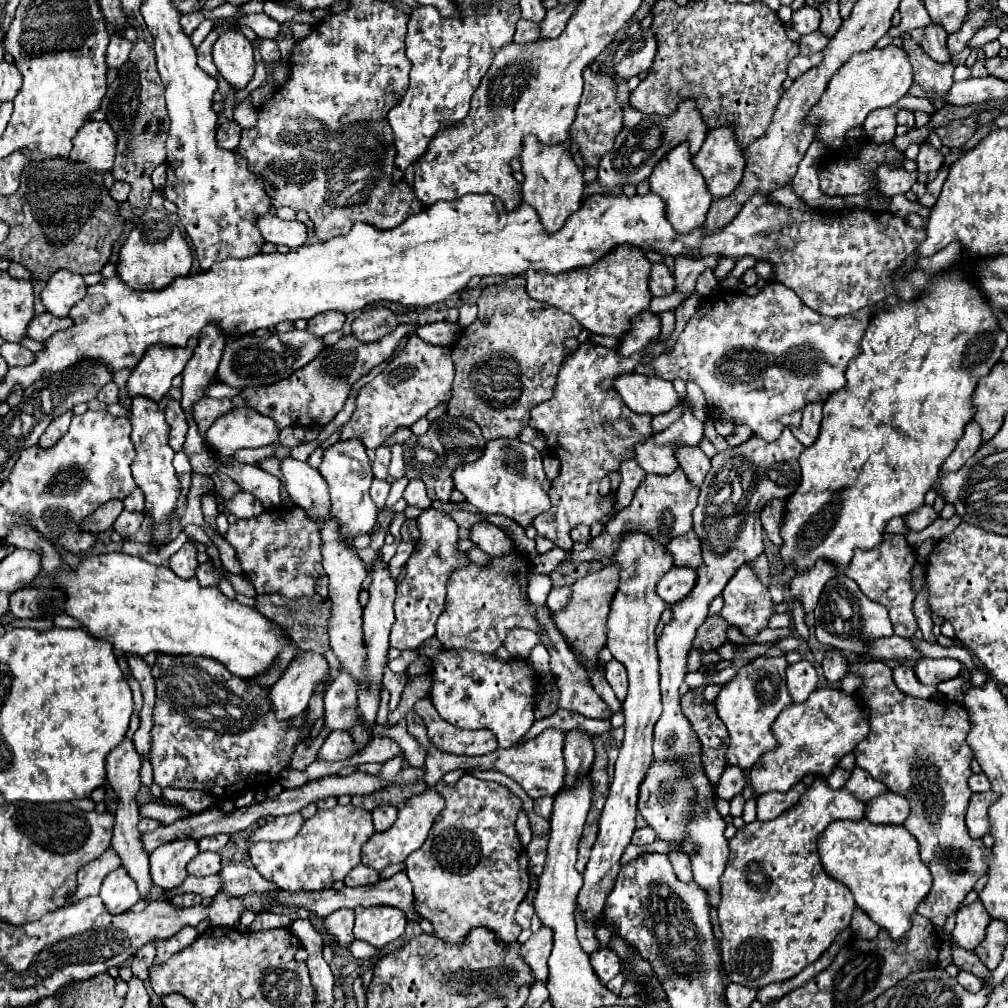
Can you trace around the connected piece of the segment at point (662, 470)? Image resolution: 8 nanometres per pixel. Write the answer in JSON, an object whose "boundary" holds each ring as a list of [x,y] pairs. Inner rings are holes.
{"boundary":[[[684,406],[684,418],[674,422],[662,432],[656,432],[646,442],[636,446],[636,462],[648,472],[666,476],[678,468],[676,450],[680,446],[700,446],[704,424],[696,420],[688,406]]]}

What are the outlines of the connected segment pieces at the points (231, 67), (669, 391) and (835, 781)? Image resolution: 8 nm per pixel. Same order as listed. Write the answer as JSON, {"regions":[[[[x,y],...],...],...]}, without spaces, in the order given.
{"regions":[[[[226,30],[218,36],[212,48],[218,72],[232,88],[242,90],[254,76],[254,48],[250,40],[238,30]]],[[[620,374],[614,380],[614,390],[622,396],[624,404],[636,414],[662,414],[678,404],[678,394],[672,382],[646,374]]],[[[836,768],[836,770],[832,772],[832,776],[824,778],[824,782],[826,782],[832,790],[840,790],[840,788],[846,784],[846,776],[840,776],[840,774],[848,774],[848,772],[844,772],[844,770]]]]}

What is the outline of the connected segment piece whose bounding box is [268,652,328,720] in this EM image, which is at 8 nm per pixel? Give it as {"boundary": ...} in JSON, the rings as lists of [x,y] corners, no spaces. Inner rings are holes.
{"boundary":[[[302,652],[280,680],[270,688],[270,704],[274,708],[276,720],[290,720],[300,716],[310,702],[314,684],[328,674],[328,662],[316,652]]]}

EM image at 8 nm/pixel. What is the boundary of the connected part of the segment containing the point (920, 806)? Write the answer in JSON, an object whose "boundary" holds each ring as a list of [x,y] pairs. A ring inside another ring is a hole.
{"boundary":[[[880,660],[850,664],[848,672],[862,678],[856,698],[870,722],[868,738],[854,748],[856,768],[864,768],[874,780],[888,784],[892,792],[904,794],[910,802],[910,814],[904,828],[918,840],[920,858],[934,878],[930,894],[918,904],[916,912],[928,920],[938,914],[950,916],[958,904],[964,902],[976,880],[986,874],[988,866],[984,858],[990,854],[982,840],[972,840],[968,836],[964,824],[972,794],[968,788],[968,778],[972,776],[972,750],[966,744],[966,736],[972,728],[970,716],[958,702],[936,704],[932,700],[904,696],[892,680],[892,668]]]}

